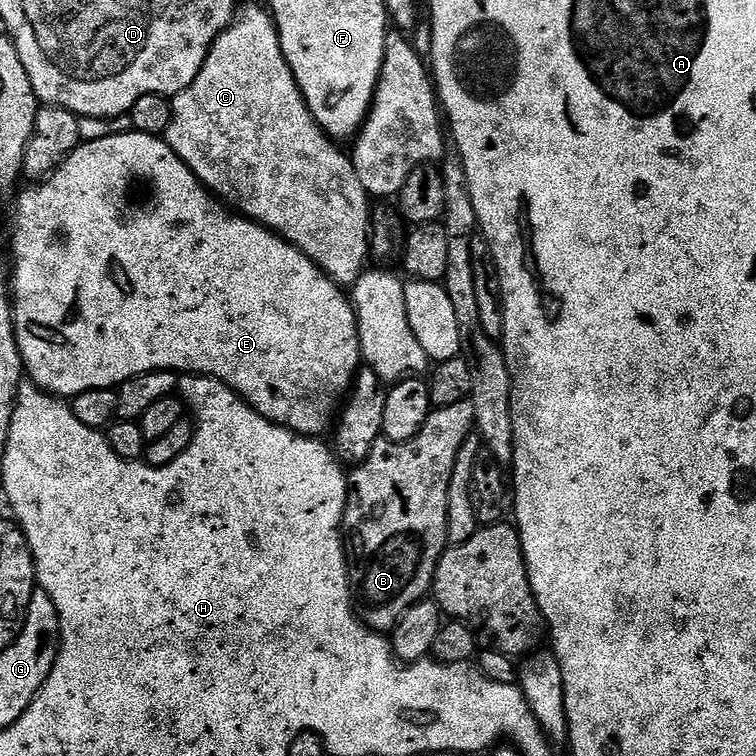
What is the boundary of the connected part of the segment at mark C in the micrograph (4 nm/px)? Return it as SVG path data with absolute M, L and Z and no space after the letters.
M256 4L250 5L249 8L241 7L232 25L222 35L216 37L198 78L194 78L194 82L190 82L186 90L171 97L171 101L172 121L166 133L166 143L174 150L174 154L178 154L178 158L182 158L182 162L186 162L188 169L200 179L200 183L213 196L223 201L229 209L235 210L239 215L245 216L256 224L261 224L263 228L269 228L287 244L293 244L295 248L302 250L302 254L310 257L337 284L341 286L355 284L357 278L366 271L367 264L364 263L367 262L368 256L370 257L370 237L374 232L374 216L371 211L368 213L370 197L368 191L362 186L362 178L358 178L351 155L347 151L339 152L336 149L339 148L337 141L329 138L310 114L302 90L282 54L280 31L276 29L276 21L273 20L272 13L267 7L259 8Z

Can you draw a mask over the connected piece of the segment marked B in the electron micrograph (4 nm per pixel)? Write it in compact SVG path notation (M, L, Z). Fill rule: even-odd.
M471 399L437 408L428 415L426 426L422 426L414 438L401 444L383 438L376 440L368 457L351 469L342 539L346 545L348 581L356 615L374 632L384 634L395 628L402 614L432 591L440 556L449 547L446 510L454 462L458 450L462 450L462 442L473 435L475 422Z

